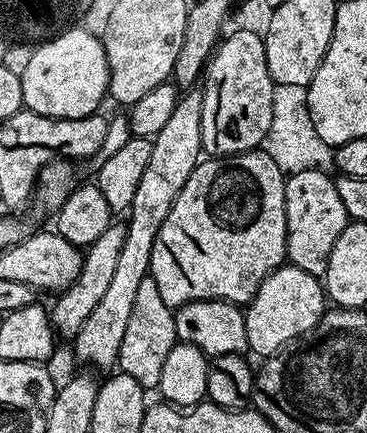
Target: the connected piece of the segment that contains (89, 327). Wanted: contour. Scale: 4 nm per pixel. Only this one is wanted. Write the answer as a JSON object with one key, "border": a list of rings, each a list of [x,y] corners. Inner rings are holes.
{"border":[[[193,88],[178,97],[175,113],[168,118],[166,126],[152,138],[151,160],[147,160],[147,168],[143,168],[143,180],[139,180],[139,188],[135,188],[135,200],[127,211],[129,218],[126,239],[110,287],[73,339],[75,354],[81,361],[97,364],[101,368],[107,368],[106,370],[116,365],[136,293],[139,292],[142,280],[149,277],[151,248],[155,248],[155,236],[159,236],[159,228],[163,220],[167,220],[167,212],[171,212],[183,184],[187,184],[187,176],[191,176],[198,162],[202,161],[202,124],[201,90]]]}

